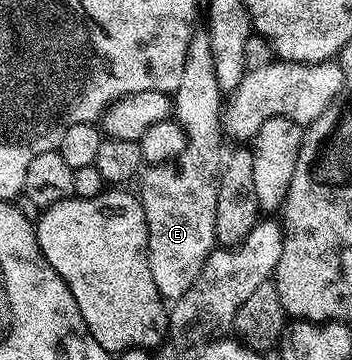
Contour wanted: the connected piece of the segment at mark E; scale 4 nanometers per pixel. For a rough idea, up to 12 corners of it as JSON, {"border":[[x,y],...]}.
{"border":[[194,31],[173,116],[189,144],[139,176],[151,278],[191,290],[217,244],[223,89]]}

